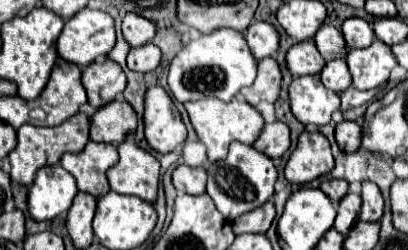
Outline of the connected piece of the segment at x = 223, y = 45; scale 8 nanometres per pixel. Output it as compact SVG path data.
M219 28L207 36L191 40L171 62L167 84L179 102L201 100L215 96L219 100L231 100L243 86L251 86L257 76L257 60L253 58L241 32L231 28Z

